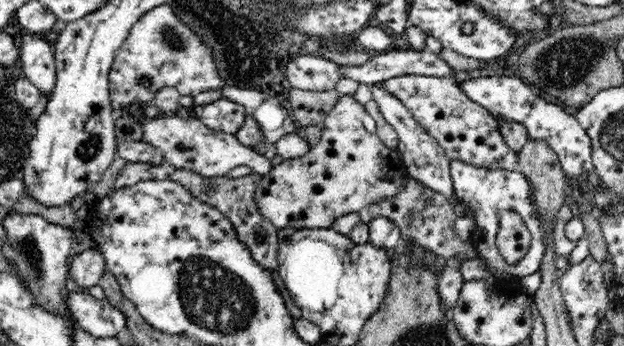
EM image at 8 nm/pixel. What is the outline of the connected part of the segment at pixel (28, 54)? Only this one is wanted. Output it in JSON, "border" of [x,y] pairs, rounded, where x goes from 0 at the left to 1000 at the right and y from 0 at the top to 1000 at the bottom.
{"border":[[[38,84],[32,118],[30,171],[35,217],[56,246],[66,275],[80,283],[90,240],[88,153],[71,110]]]}

